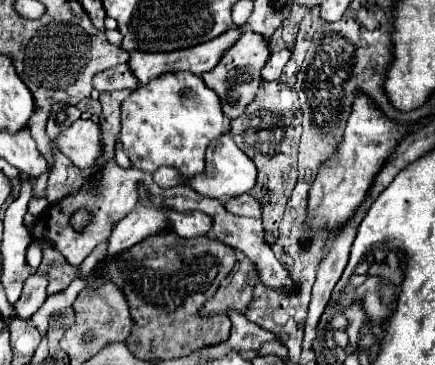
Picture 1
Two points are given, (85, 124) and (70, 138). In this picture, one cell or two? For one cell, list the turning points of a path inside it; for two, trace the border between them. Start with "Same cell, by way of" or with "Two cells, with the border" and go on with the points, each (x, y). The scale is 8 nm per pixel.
Same cell, by way of (79, 136)

